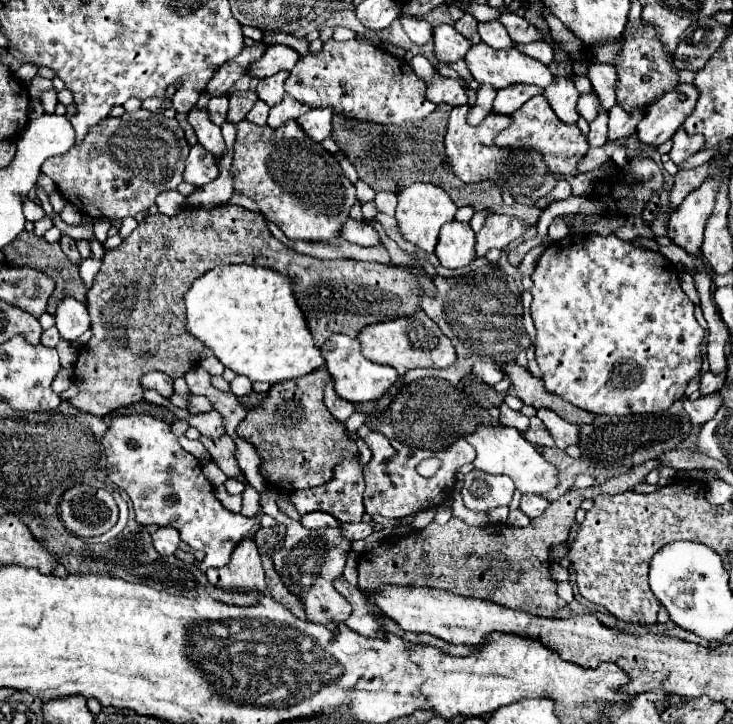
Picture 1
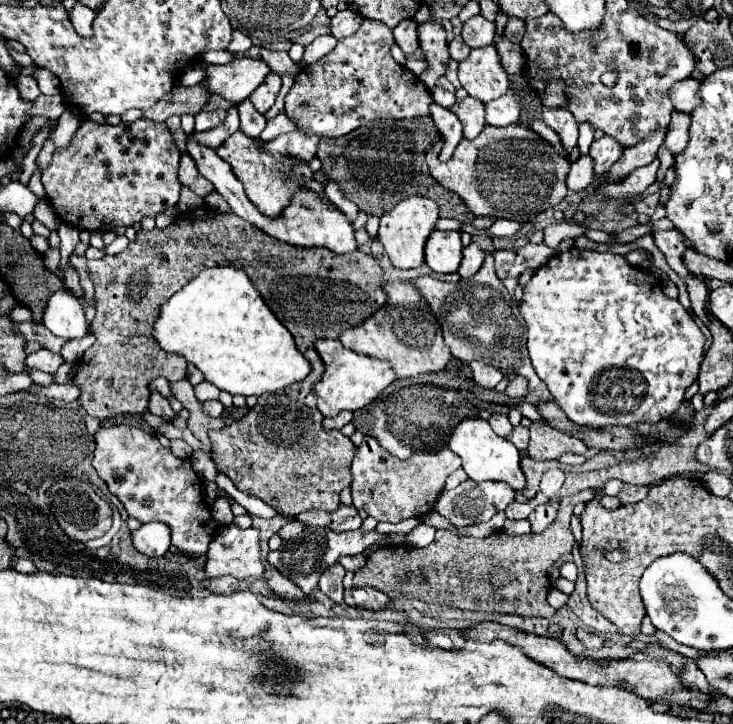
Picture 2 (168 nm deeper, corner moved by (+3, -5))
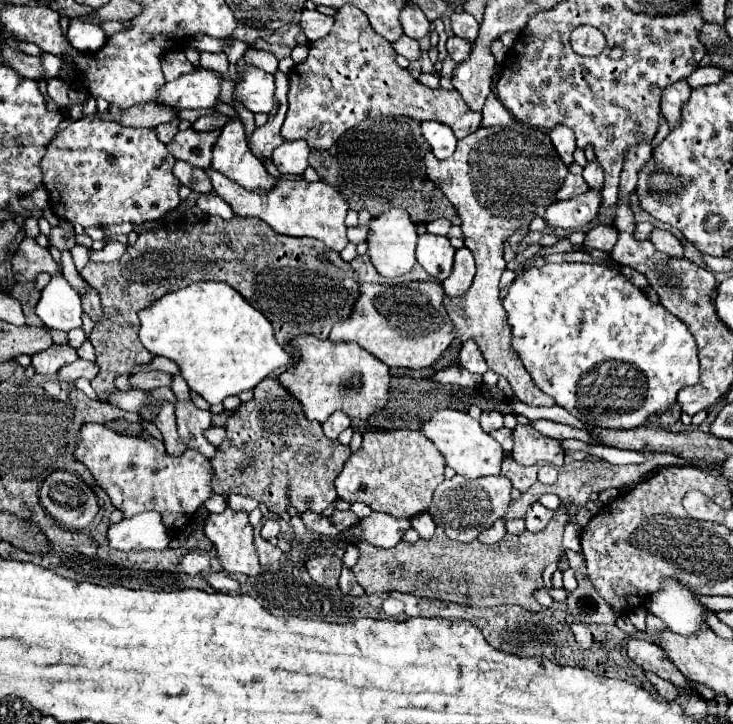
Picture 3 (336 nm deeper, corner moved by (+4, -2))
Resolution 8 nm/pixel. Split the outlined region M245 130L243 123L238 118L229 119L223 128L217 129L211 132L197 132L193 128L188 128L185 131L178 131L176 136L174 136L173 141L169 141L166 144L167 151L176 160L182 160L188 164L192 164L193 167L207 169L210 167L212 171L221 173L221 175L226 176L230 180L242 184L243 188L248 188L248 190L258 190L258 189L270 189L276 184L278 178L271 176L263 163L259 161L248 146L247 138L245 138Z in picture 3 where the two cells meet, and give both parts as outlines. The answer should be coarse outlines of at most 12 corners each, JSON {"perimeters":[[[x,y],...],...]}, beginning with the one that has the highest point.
{"perimeters":[[[229,119],[210,168],[248,190],[271,176],[248,146],[243,123]],[[220,129],[178,131],[167,151],[176,160],[207,169]]]}

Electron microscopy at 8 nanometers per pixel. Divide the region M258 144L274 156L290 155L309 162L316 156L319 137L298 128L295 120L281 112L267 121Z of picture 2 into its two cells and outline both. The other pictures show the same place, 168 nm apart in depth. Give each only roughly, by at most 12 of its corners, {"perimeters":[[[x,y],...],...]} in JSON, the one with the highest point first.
{"perimeters":[[[281,112],[267,121],[258,139],[269,142],[298,128]],[[302,128],[258,144],[274,156],[290,155],[309,162],[319,137]]]}

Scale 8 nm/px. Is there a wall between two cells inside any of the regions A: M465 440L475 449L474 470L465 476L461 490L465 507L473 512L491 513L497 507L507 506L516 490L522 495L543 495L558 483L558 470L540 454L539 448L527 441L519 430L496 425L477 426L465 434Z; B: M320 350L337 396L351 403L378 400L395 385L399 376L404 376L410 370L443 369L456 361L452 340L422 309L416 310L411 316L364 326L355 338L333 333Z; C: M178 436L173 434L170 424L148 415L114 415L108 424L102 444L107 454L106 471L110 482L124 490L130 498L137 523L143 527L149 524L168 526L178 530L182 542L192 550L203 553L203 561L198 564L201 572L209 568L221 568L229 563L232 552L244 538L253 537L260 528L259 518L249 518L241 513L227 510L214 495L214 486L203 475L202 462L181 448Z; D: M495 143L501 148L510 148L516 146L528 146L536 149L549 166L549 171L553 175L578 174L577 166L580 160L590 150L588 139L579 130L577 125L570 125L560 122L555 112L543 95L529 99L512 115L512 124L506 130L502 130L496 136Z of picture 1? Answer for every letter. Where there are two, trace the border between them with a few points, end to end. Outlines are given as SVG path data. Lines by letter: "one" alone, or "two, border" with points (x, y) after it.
A: two, border (475, 469), (493, 474), (504, 474), (514, 483), (516, 489)
B: two, border (356, 337), (360, 353), (366, 359), (390, 365), (400, 375)
C: one
D: one

